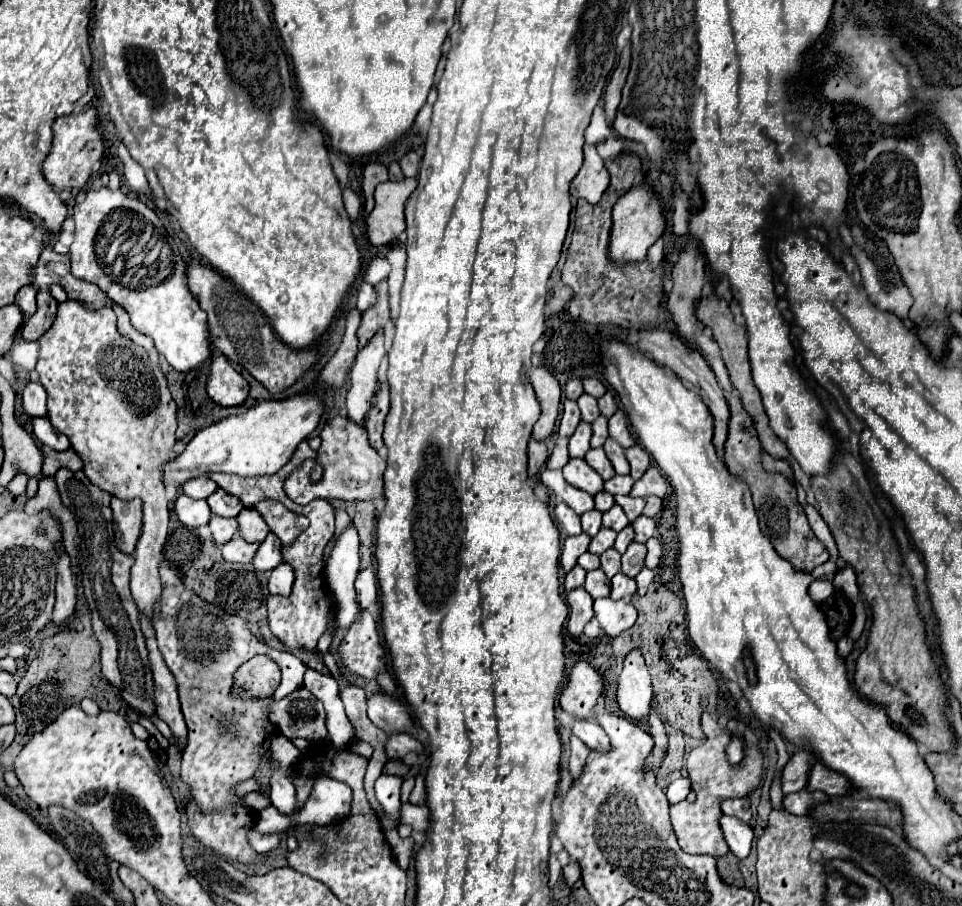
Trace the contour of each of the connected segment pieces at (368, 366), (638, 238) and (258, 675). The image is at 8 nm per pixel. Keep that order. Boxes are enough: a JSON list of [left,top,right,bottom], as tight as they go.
[[347,332,385,424],[609,184,665,262],[231,656,281,698]]

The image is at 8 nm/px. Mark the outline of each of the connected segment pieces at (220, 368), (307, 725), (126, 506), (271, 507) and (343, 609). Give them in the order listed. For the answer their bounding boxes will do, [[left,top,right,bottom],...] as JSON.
[[207,356,249,406],[267,686,329,742],[111,498,141,554],[253,500,309,544],[325,524,361,630]]

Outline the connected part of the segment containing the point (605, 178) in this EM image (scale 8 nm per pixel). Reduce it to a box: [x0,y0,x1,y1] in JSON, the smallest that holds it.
[571,144,609,204]

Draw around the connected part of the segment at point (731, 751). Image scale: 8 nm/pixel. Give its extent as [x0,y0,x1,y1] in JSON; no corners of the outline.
[727,732,745,766]

